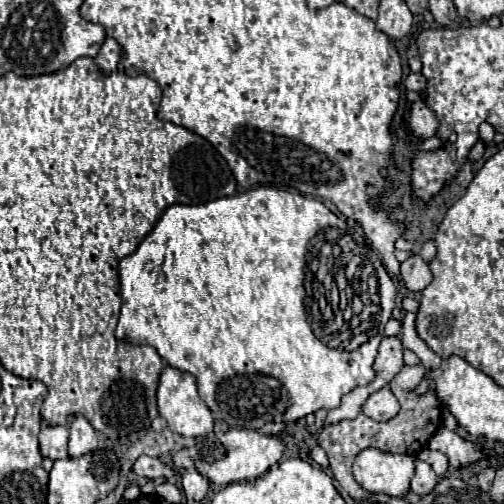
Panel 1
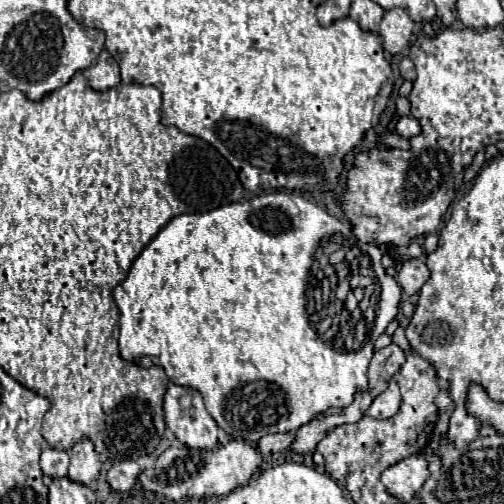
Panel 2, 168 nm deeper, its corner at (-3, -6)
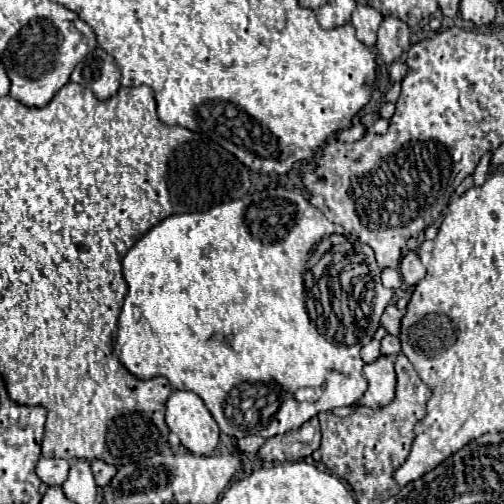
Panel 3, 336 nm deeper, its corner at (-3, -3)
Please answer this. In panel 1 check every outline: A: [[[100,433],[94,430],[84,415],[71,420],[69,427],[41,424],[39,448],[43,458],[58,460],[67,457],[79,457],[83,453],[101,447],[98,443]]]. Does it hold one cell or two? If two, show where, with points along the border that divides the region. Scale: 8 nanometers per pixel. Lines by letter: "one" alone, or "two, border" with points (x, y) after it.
A: two, border (69, 427), (67, 440), (67, 454), (69, 456)

